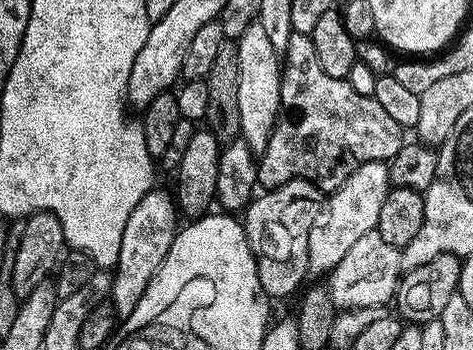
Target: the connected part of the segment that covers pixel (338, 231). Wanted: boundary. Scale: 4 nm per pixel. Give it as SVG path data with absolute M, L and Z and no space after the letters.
M378 160L357 166L342 186L330 193L325 211L313 222L313 230L309 230L307 271L312 277L326 277L364 234L376 231L377 218L381 218L381 206L388 191L389 168L384 161Z

